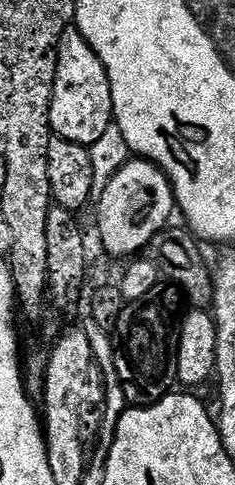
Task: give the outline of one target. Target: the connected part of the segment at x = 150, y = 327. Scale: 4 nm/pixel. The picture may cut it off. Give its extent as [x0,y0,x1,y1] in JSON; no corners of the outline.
[113,281,183,409]

